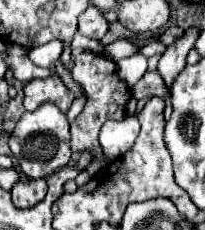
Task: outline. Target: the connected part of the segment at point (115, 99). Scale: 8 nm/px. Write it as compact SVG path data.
M94 52L78 54L78 58L74 60L72 78L86 90L88 100L86 100L84 110L70 124L72 126L72 140L70 142L72 142L74 152L90 152L92 154L92 160L90 160L86 170L90 176L94 176L100 168L104 168L110 162L110 160L106 160L106 156L102 152L102 146L98 142L98 132L106 120L122 120L126 116L126 104L130 100L130 88L118 76L116 62L104 54L94 54Z

